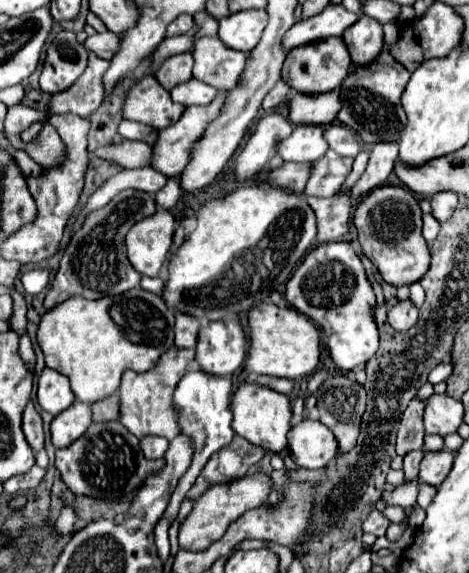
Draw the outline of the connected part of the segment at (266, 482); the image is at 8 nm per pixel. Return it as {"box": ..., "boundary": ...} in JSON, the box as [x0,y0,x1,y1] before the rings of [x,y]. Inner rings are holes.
{"box":[180,473,272,551],"boundary":[[[254,473],[254,475],[244,475],[242,479],[230,481],[226,485],[212,485],[204,495],[200,495],[194,501],[192,513],[184,519],[180,525],[180,547],[188,551],[204,551],[208,549],[214,541],[218,541],[230,523],[234,523],[242,513],[248,509],[256,509],[260,505],[268,503],[268,495],[272,491],[272,479],[264,473]]]}

